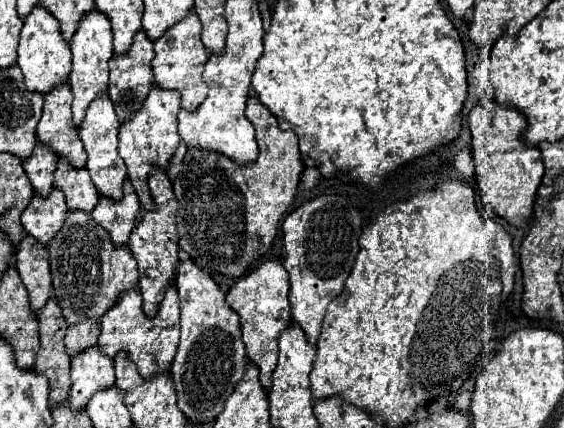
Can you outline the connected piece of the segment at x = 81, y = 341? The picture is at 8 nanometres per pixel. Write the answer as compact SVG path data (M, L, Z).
M90 319L68 327L66 337L64 337L68 355L72 357L72 355L78 355L80 351L86 351L88 347L94 347L98 343L98 335L100 335L100 325Z

